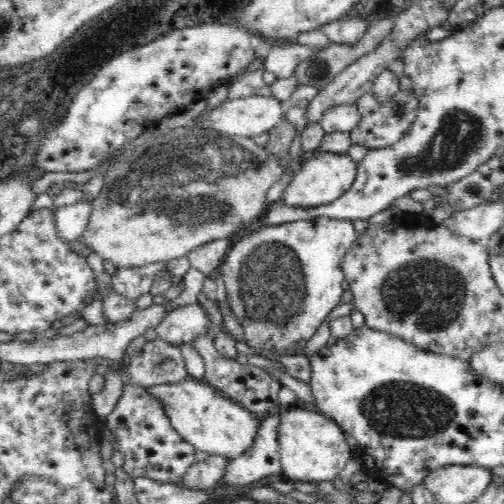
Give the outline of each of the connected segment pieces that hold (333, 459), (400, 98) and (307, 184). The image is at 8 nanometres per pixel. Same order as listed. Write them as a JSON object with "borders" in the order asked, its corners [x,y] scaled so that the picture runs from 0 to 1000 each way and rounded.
{"borders":[[[[581,806],[556,823],[550,871],[560,940],[587,954],[629,960],[639,952],[663,952],[698,901],[671,841],[645,821],[605,810]]],[[[794,179],[774,202],[756,206],[742,192],[742,187],[730,183],[730,187],[722,187],[722,190],[706,202],[704,210],[710,212],[714,228],[718,228],[718,238],[714,238],[714,246],[692,264],[698,288],[718,288],[734,298],[764,294],[786,286],[786,282],[794,282],[792,278],[802,274],[813,260],[821,238],[825,238],[825,230],[829,230],[831,200],[819,181]]],[[[635,302],[611,315],[581,345],[558,393],[571,409],[599,413],[627,413],[639,405],[655,405],[694,373],[706,353],[708,337],[710,323],[702,321],[688,304]]]]}

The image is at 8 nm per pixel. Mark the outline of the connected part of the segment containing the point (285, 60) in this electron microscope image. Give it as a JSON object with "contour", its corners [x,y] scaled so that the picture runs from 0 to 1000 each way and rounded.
{"contour":[[[589,81],[540,91],[524,119],[524,133],[532,143],[542,143],[550,157],[583,153],[587,133],[623,103],[627,99]]]}

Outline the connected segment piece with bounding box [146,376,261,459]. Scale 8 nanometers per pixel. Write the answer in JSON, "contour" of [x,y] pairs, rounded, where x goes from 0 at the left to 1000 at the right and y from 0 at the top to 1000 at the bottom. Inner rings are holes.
{"contour":[[[377,746],[349,762],[294,766],[294,780],[321,796],[329,823],[353,861],[389,893],[466,911],[504,881],[518,825],[488,813],[474,800],[433,782],[427,770]]]}

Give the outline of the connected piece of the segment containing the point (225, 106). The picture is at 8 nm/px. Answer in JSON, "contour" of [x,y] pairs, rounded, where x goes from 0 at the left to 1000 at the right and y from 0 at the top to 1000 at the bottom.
{"contour":[[[496,190],[442,202],[413,226],[395,254],[421,256],[446,270],[484,270],[504,274],[534,264],[565,232],[567,206],[544,190]]]}

